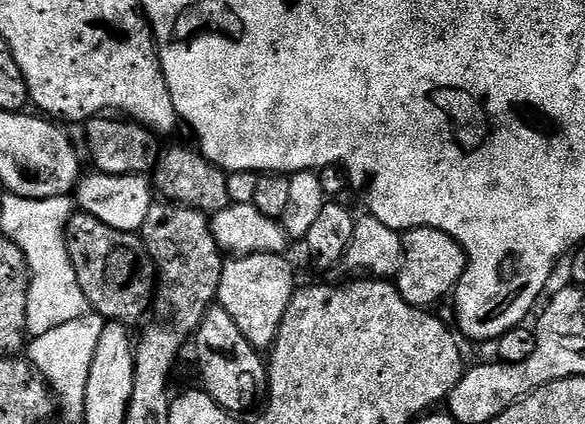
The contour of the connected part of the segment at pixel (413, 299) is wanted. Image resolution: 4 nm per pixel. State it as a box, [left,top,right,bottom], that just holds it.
[395,227,463,309]

